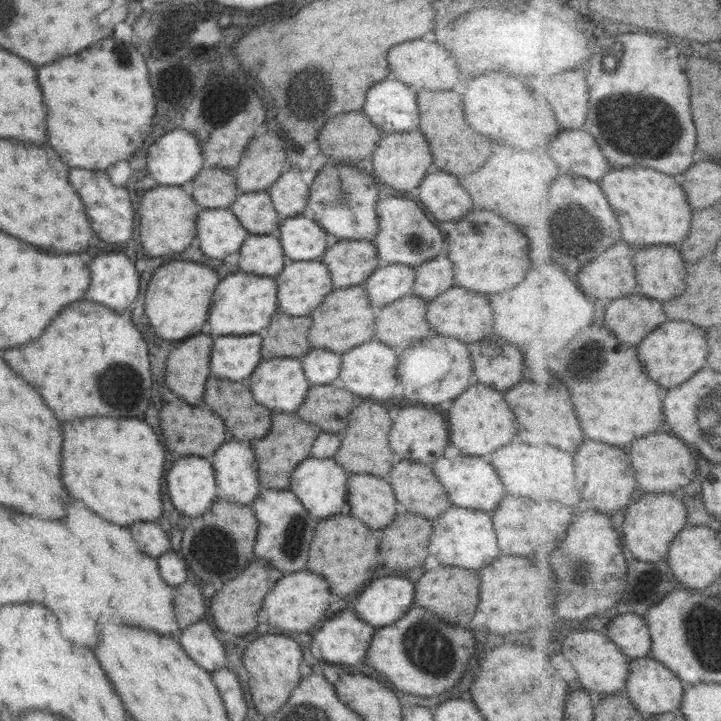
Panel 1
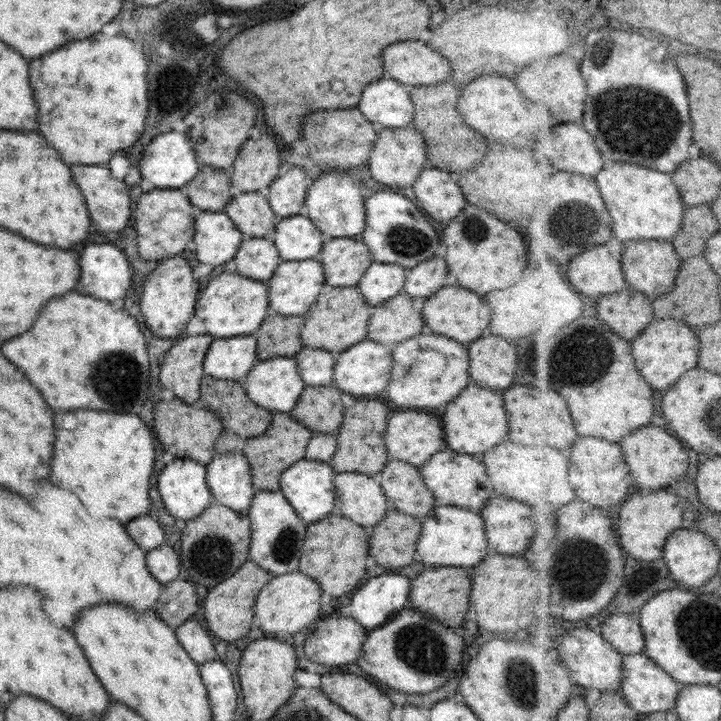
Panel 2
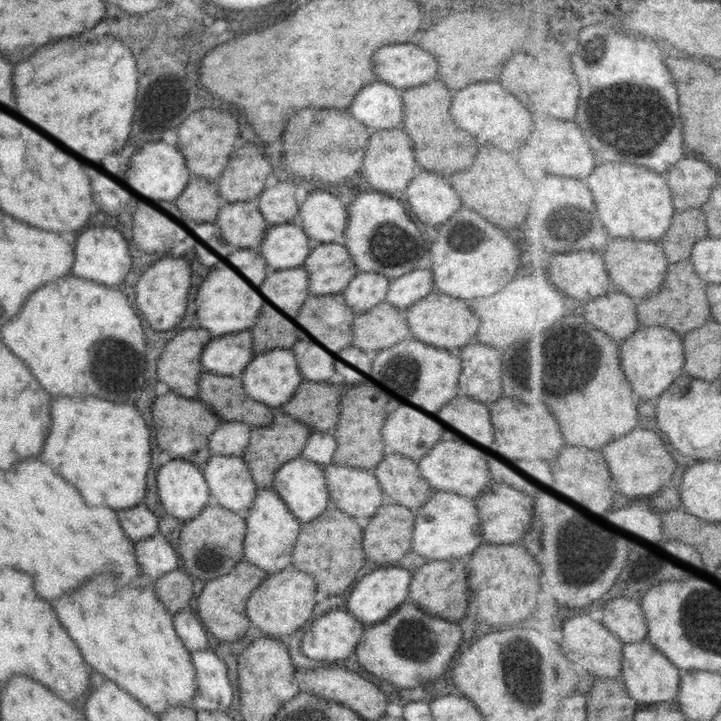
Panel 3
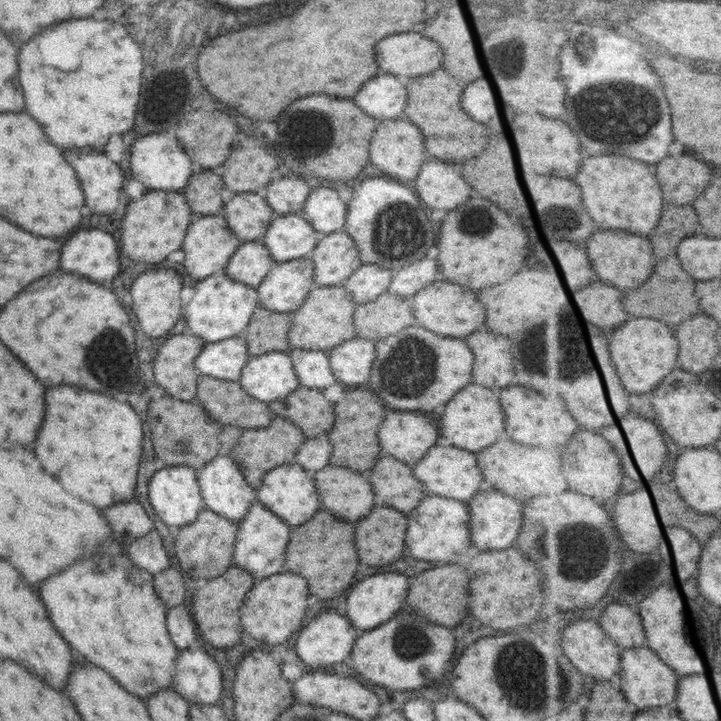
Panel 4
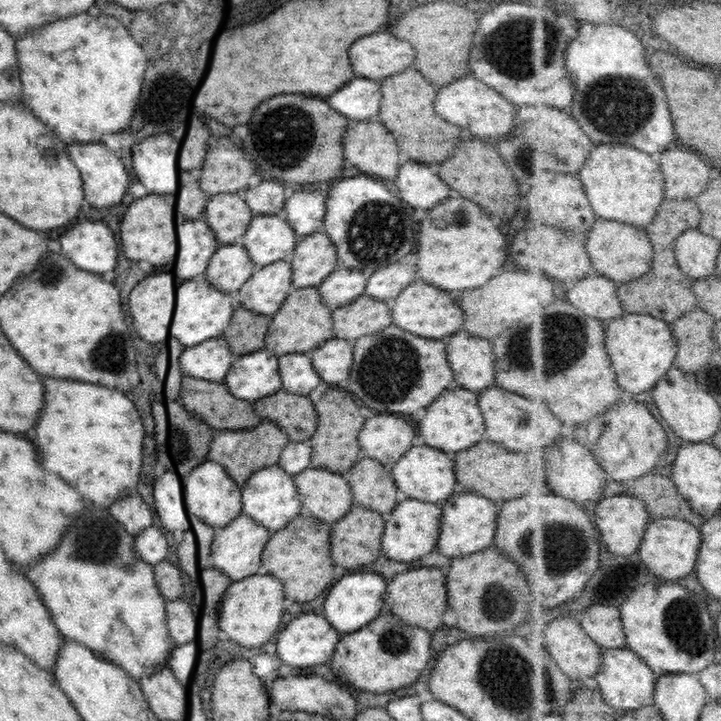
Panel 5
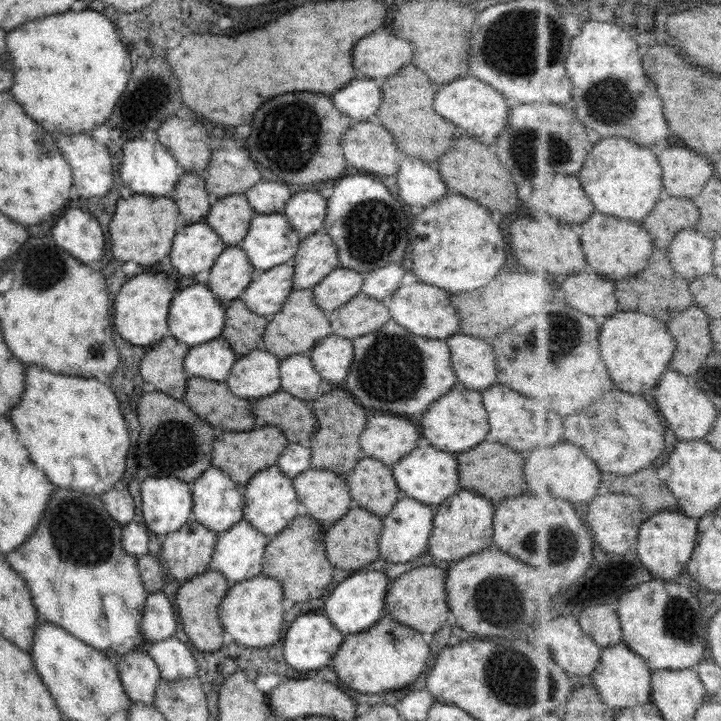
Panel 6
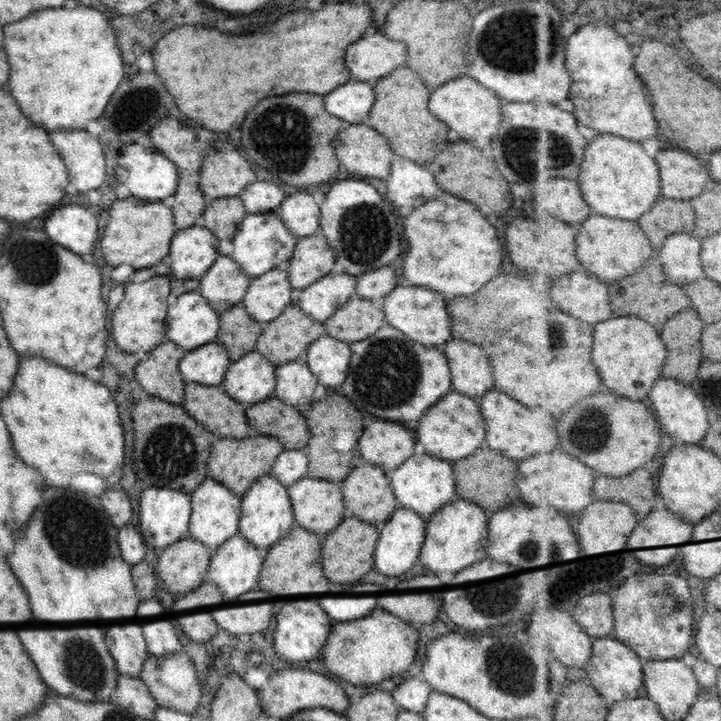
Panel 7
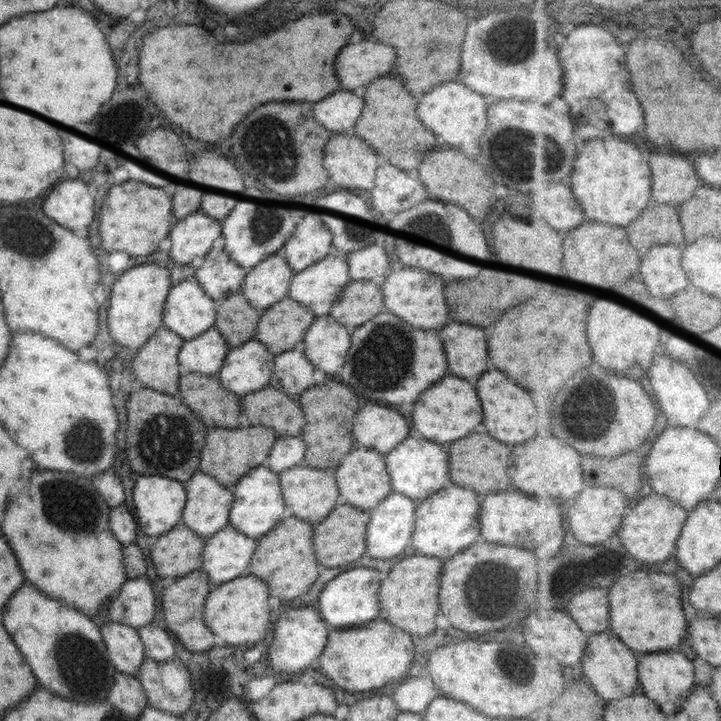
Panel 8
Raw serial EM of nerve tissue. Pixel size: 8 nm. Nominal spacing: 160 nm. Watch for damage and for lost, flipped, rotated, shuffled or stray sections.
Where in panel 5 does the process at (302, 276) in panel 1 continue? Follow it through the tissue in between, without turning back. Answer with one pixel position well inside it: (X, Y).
(263, 293)

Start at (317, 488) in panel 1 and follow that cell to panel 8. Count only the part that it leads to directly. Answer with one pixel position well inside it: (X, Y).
(258, 506)

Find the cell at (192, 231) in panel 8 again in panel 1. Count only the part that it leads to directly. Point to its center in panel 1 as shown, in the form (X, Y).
(220, 235)

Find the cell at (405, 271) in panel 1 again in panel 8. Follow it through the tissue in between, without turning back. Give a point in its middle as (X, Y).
(318, 286)

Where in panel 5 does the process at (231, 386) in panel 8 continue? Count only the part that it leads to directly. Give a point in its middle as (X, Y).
(255, 376)

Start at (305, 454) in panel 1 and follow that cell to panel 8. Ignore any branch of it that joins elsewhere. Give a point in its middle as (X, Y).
(228, 455)

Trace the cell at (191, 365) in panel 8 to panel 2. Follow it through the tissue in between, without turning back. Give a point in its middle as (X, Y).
(227, 358)

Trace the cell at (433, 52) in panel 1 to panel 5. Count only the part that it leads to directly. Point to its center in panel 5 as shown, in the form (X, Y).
(380, 55)

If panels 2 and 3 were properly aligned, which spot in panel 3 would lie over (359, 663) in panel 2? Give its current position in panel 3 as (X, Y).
(362, 658)

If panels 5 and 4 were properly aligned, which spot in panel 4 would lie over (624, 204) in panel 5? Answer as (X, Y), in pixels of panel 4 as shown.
(617, 207)

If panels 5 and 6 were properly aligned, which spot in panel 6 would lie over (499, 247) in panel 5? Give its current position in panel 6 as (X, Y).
(503, 247)

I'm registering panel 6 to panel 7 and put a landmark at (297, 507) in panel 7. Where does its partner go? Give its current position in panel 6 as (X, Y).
(296, 499)

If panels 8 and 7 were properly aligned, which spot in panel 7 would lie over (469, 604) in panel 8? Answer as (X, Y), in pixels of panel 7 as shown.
(465, 598)

